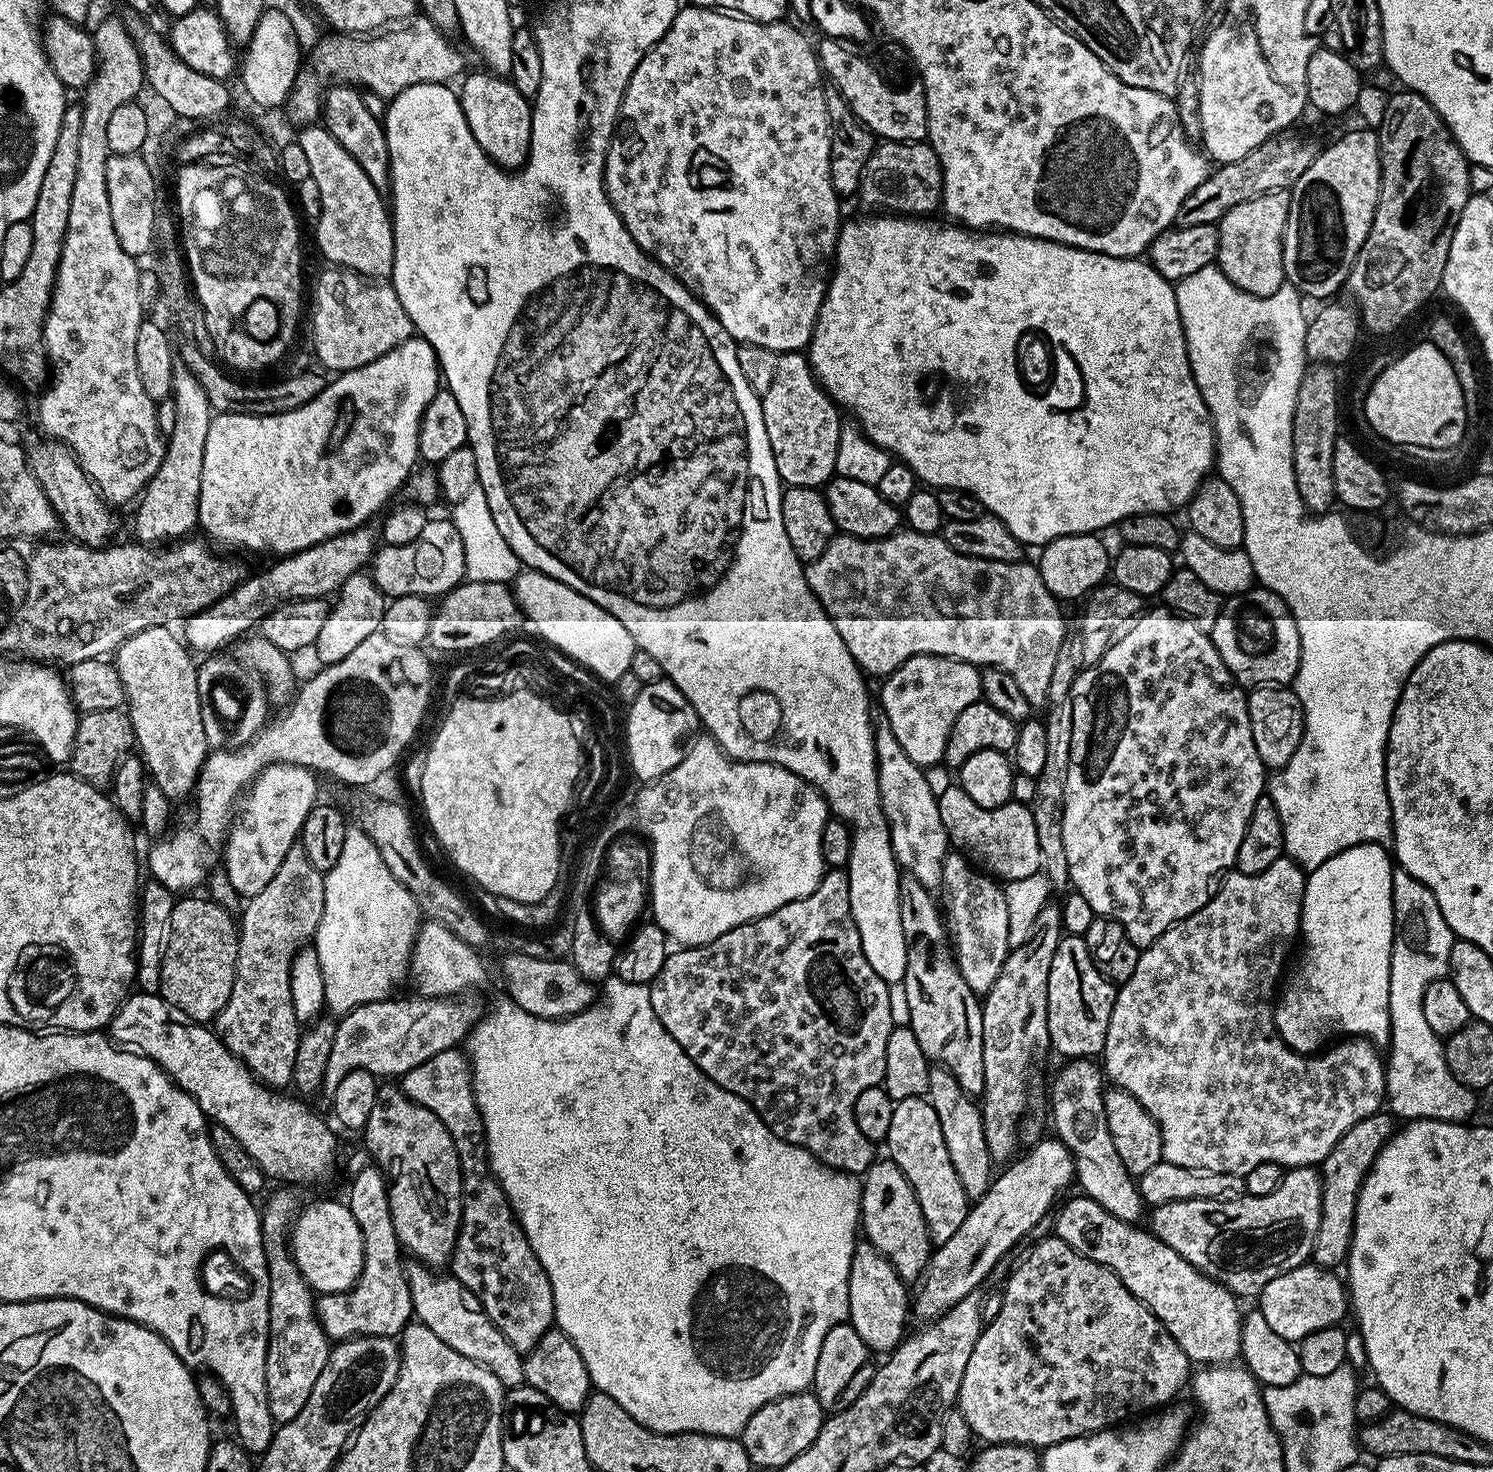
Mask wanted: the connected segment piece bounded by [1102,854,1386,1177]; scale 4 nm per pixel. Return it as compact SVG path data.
M1287 854L1278 857L1274 866L1270 866L1262 874L1247 876L1233 871L1225 875L1224 885L1222 880L1206 906L1163 932L1149 948L1143 949L1138 958L1138 966L1134 966L1134 974L1130 974L1127 982L1116 988L1116 1001L1110 1014L1110 1026L1106 1030L1102 1068L1115 1087L1135 1098L1158 1122L1164 1143L1163 1163L1191 1168L1194 1172L1217 1172L1242 1177L1254 1170L1254 1166L1262 1166L1262 1162L1274 1162L1281 1166L1316 1166L1326 1159L1330 1150L1334 1150L1338 1138L1342 1138L1342 1134L1346 1134L1350 1126L1381 1111L1386 1100L1386 1064L1382 1056L1380 1060L1381 1049L1371 1040L1344 1038L1325 1047L1319 1054L1305 1054L1288 1048L1276 1032L1274 1001L1285 971L1284 959L1287 958L1292 943L1300 936L1300 911L1304 905L1305 879L1305 869Z

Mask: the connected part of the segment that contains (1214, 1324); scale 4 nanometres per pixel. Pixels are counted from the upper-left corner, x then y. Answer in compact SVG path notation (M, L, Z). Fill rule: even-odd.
M1076 1194L1073 1200L1065 1199L1059 1205L1056 1216L1056 1228L1054 1235L1066 1246L1070 1246L1078 1254L1106 1266L1120 1279L1130 1290L1130 1294L1137 1296L1147 1308L1163 1322L1166 1330L1182 1346L1182 1350L1188 1355L1189 1361L1200 1366L1215 1366L1218 1364L1232 1364L1240 1356L1240 1343L1242 1342L1242 1315L1241 1301L1226 1286L1222 1286L1217 1280L1212 1280L1206 1274L1202 1274L1186 1258L1182 1258L1170 1246L1160 1243L1157 1236L1151 1231L1140 1226L1125 1224L1123 1220L1114 1218L1098 1202L1094 1202L1089 1196Z

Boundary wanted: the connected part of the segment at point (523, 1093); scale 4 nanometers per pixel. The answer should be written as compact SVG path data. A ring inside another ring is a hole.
M613 974L613 975L611 975L611 976L609 976L609 977L608 977L608 979L607 979L607 980L605 980L605 981L603 981L603 984L602 984L602 995L601 995L601 996L600 996L600 997L599 997L599 999L597 999L597 1000L596 1000L596 1001L595 1001L595 1002L594 1002L594 1003L593 1003L593 1004L591 1004L591 1006L589 1006L589 1008L587 1008L587 1009L586 1009L586 1010L582 1010L582 1011L581 1011L581 1012L580 1012L580 1013L579 1013L579 1014L578 1014L578 1015L576 1015L576 1016L574 1016L574 1017L571 1017L571 1019L567 1019L567 1020L547 1020L547 1019L546 1019L546 1018L538 1018L538 1017L537 1017L537 1016L535 1016L535 1015L534 1015L534 1014L526 1014L526 1010L522 1010L522 1009L521 1009L521 1008L520 1008L520 1007L518 1007L518 1005L516 1005L516 1004L514 1004L514 1003L511 1003L511 1002L503 1002L503 1003L504 1003L504 1004L500 1004L500 1005L498 1005L498 1006L497 1006L497 1008L496 1008L496 1009L494 1009L494 1010L493 1010L493 1012L492 1012L492 1009L491 1009L491 1011L489 1011L489 1012L488 1012L488 1013L487 1013L487 1014L485 1014L485 1015L483 1015L483 1016L482 1016L482 1017L481 1017L481 1019L480 1019L480 1020L479 1020L479 1021L478 1021L478 1022L477 1022L477 1024L476 1024L476 1026L475 1026L475 1028L474 1028L474 1029L472 1029L472 1031L471 1031L471 1032L470 1032L470 1033L469 1033L469 1035L468 1035L468 1036L467 1036L467 1039L466 1039L466 1052L467 1052L467 1055L468 1055L468 1056L469 1056L469 1057L470 1057L470 1059L471 1059L471 1061L472 1061L472 1089L474 1089L474 1090L475 1090L475 1092L476 1092L476 1105L477 1105L477 1106L478 1106L478 1110L479 1110L479 1111L480 1111L480 1117L481 1117L481 1118L482 1118L482 1122L483 1122L483 1123L484 1123L484 1138L485 1138L485 1141L486 1141L486 1143L487 1143L487 1146L488 1146L488 1167L489 1167L489 1169L490 1169L490 1171L491 1171L491 1173L492 1173L492 1175L493 1175L493 1176L495 1176L495 1178L496 1178L496 1180L497 1180L497 1181L498 1181L498 1183L499 1183L499 1184L500 1184L500 1185L501 1185L501 1186L502 1186L502 1190L503 1190L503 1191L504 1191L504 1193L505 1193L505 1194L506 1194L506 1198L507 1198L507 1199L508 1199L508 1201L509 1201L509 1202L510 1202L510 1203L511 1203L511 1204L512 1204L512 1208L513 1208L513 1210L514 1210L514 1211L516 1211L516 1217L518 1217L518 1218L519 1218L519 1219L520 1219L520 1225L521 1225L521 1226L522 1226L522 1230L523 1230L523 1231L524 1231L524 1233L525 1233L525 1234L526 1234L526 1238L527 1238L527 1239L528 1239L528 1241L529 1241L529 1242L530 1242L530 1246L531 1246L531 1247L532 1247L532 1249L533 1249L533 1250L534 1250L534 1254L535 1254L535 1255L536 1255L536 1257L537 1257L537 1258L538 1258L538 1262L539 1262L539 1263L540 1263L540 1265L542 1265L542 1266L543 1266L543 1268L544 1268L544 1269L545 1269L545 1270L546 1270L546 1274L547 1274L547 1275L548 1275L548 1277L549 1277L549 1278L550 1278L550 1286L551 1286L551 1287L552 1287L552 1293L553 1293L553 1294L554 1294L554 1310L555 1310L555 1311L556 1311L556 1319L555 1319L555 1321L554 1321L554 1324L555 1324L555 1327L557 1327L557 1328L559 1328L559 1329L560 1329L560 1331L562 1331L562 1332L565 1332L565 1333L566 1333L566 1334L567 1334L567 1336L568 1336L568 1337L569 1337L569 1338L570 1338L570 1342L574 1342L574 1346L575 1346L575 1347L576 1347L576 1349L577 1349L577 1350L578 1350L578 1354L582 1354L582 1362L586 1362L586 1370L587 1370L587 1371L588 1371L588 1376L589 1376L589 1377L590 1377L590 1378L591 1378L591 1379L592 1379L592 1387L593 1387L593 1389L595 1389L595 1391L598 1391L598 1392L605 1392L605 1394L607 1394L607 1395L608 1395L608 1396L609 1396L609 1397L610 1397L610 1398L614 1398L614 1402L618 1402L618 1406L622 1406L622 1410L626 1410L626 1411L627 1411L627 1412L628 1412L628 1413L630 1413L630 1414L631 1414L631 1415L632 1415L632 1417L634 1417L634 1418L635 1418L635 1420L637 1420L637 1422L638 1422L638 1423L640 1423L640 1424L641 1424L641 1425L642 1425L642 1427L643 1427L643 1428L649 1428L649 1429L650 1429L650 1431L651 1431L651 1432L667 1432L667 1433L669 1433L669 1434L675 1434L675 1433L677 1433L677 1432L704 1432L704 1433L706 1433L706 1435L708 1435L708 1436L730 1436L730 1437L733 1437L733 1438L736 1438L736 1437L739 1437L739 1435L740 1435L740 1433L741 1433L741 1432L743 1432L743 1430L744 1430L744 1427L745 1427L745 1426L746 1426L746 1422L750 1422L750 1418L751 1418L751 1417L752 1417L752 1415L754 1415L754 1414L755 1414L755 1412L756 1412L756 1411L758 1411L758 1410L759 1410L759 1409L760 1409L760 1408L761 1408L761 1407L762 1407L762 1406L766 1406L766 1405L767 1405L767 1404L769 1404L769 1403L770 1403L770 1402L774 1402L774 1401L775 1401L775 1400L777 1400L777 1399L778 1399L778 1398L782 1398L782 1397L783 1397L783 1396L789 1396L789 1395L790 1395L790 1394L794 1394L794 1393L795 1393L795 1392L806 1392L806 1391L809 1391L809 1389L811 1389L811 1386L812 1386L812 1379L813 1379L813 1378L814 1378L814 1366L818 1366L818 1354L819 1354L819 1353L820 1353L820 1352L821 1352L821 1350L822 1350L822 1338L826 1338L826 1334L830 1334L830 1330L831 1330L831 1329L832 1329L832 1328L833 1328L833 1327L834 1327L834 1326L838 1326L838 1325L839 1325L839 1324L842 1324L842 1323L845 1323L845 1321L847 1321L847 1318L848 1318L848 1303L849 1303L849 1302L850 1302L850 1286L849 1286L849 1285L848 1285L848 1279L849 1279L849 1278L850 1278L850 1262L851 1262L851 1261L852 1261L852 1259L853 1259L853 1258L854 1258L854 1250L855 1250L855 1249L856 1249L856 1245L857 1245L857 1243L858 1243L858 1237L856 1237L856 1232L857 1232L857 1236L858 1236L858 1233L859 1233L859 1232L860 1232L860 1231L861 1231L861 1228L862 1228L862 1221L861 1221L861 1219L860 1219L860 1189L861 1189L861 1187L862 1187L862 1184L861 1184L861 1181L860 1181L860 1180L859 1180L859 1179L857 1179L857 1177L856 1177L856 1176L855 1176L855 1175L852 1175L852 1174L849 1174L849 1173L846 1173L846 1172L838 1172L838 1171L836 1171L836 1169L834 1169L834 1168L828 1168L828 1167L826 1167L826 1166L825 1166L825 1164L824 1164L824 1163L822 1163L822 1162L821 1162L821 1160L819 1160L819 1158L818 1158L818 1157L817 1157L817 1156L815 1156L815 1155L814 1155L814 1154L810 1154L810 1153L809 1153L809 1152L808 1152L808 1151L807 1151L807 1150L806 1150L806 1149L805 1149L805 1148L799 1148L799 1147L798 1147L798 1146L794 1146L794 1145L793 1145L793 1144L791 1144L791 1143L790 1143L790 1142L786 1142L786 1141L785 1141L785 1140L783 1140L783 1139L782 1139L782 1138L778 1138L778 1137L777 1137L777 1136L776 1136L776 1135L774 1135L774 1133L772 1133L772 1131L771 1131L771 1130L770 1130L770 1126L766 1126L766 1122L762 1122L762 1121L761 1121L761 1120L760 1120L760 1115L759 1115L759 1114L757 1114L757 1112L756 1112L756 1111L755 1111L755 1110L754 1110L754 1109L752 1109L752 1106L751 1106L751 1104L749 1104L749 1103L748 1103L748 1101L746 1101L746 1100L743 1100L743 1099L742 1099L742 1098L738 1098L738 1094L734 1094L734 1093L733 1093L733 1092L731 1092L731 1091L730 1091L730 1090L726 1090L726 1089L725 1089L725 1088L723 1088L723 1087L722 1087L722 1086L718 1086L718 1085L717 1085L717 1084L716 1084L716 1083L715 1083L715 1082L714 1082L714 1081L713 1081L713 1080L712 1080L712 1079L710 1079L710 1077L709 1077L709 1076L707 1076L707 1075L706 1075L706 1074L702 1074L702 1070L698 1070L698 1066L697 1066L697 1065L696 1065L696 1063L695 1063L695 1062L693 1062L693 1060L691 1060L691 1059L690 1059L690 1057L688 1057L688 1055L687 1055L687 1054L686 1054L686 1050L682 1050L682 1046L678 1046L678 1042L674 1042L674 1038L670 1038L670 1034L669 1034L669 1033L668 1033L668 1031L666 1031L666 1030L665 1030L665 1028L664 1028L664 1027L663 1027L663 1026L662 1026L662 1022L658 1022L658 1014L654 1014L654 1006L650 1006L650 987L649 987L649 985L647 985L647 984L635 984L635 983L634 983L634 982L626 982L626 981L623 981L623 980L622 980L622 978L621 978L621 977L620 977L620 976L618 976L618 975L617 975L617 974ZM572 1036L573 1036L573 1038L574 1038L574 1039L576 1039L576 1040L581 1040L581 1042L582 1042L582 1043L584 1043L584 1048L572 1048Z

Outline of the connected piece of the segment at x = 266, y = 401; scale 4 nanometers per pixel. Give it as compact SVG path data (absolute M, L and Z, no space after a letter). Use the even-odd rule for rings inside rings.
M188 342L181 352L179 349L178 356L183 367L193 372L198 382L202 382L202 390L206 390L206 398L210 398L210 406L216 414L233 412L247 416L273 416L290 410L298 410L298 406L306 406L306 402L318 398L318 394L322 394L326 383L325 377L320 377L321 373L316 371L317 373L296 372L293 376L286 377L285 380L274 381L273 384L243 384L240 381L243 379L229 374L219 363L216 365L211 360L213 358L211 355L201 352L192 342Z

